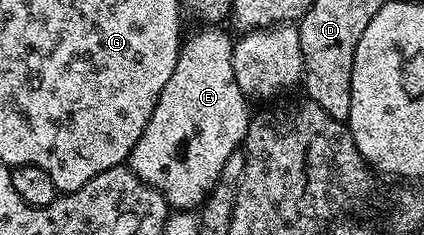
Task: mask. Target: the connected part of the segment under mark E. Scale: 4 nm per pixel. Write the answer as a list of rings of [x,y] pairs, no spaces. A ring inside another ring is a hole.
[[[220,26],[201,29],[183,41],[174,74],[170,74],[170,82],[166,82],[166,90],[162,90],[158,106],[150,114],[150,122],[142,130],[142,138],[138,138],[130,157],[130,167],[136,176],[164,193],[165,200],[176,210],[196,210],[203,205],[222,174],[222,166],[226,166],[226,158],[243,145],[250,119],[249,101],[234,78],[233,37],[228,37]]]

